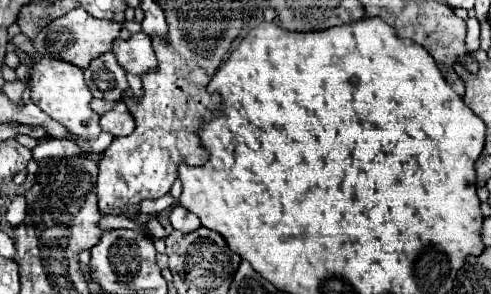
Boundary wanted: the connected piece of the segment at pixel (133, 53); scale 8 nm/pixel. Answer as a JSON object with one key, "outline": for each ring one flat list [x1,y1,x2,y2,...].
{"outline":[[143,31,133,33,129,41,115,41,113,53,117,57,117,63,127,73,143,75,145,71,155,69,155,65,157,65,155,53,151,49,151,39]]}

